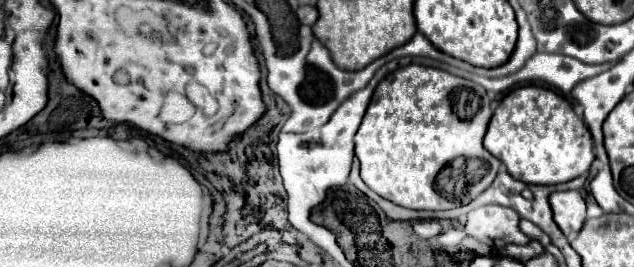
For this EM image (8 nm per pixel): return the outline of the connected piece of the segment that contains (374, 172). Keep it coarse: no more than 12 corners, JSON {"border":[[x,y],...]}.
{"border":[[421,64],[377,84],[361,178],[403,208],[465,206],[501,162],[483,86]]}

